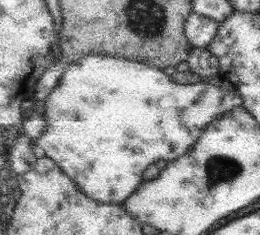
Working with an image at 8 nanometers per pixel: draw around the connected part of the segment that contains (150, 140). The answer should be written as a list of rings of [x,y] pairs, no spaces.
[[[94,53],[78,62],[65,64],[58,86],[44,100],[43,116],[47,129],[38,139],[31,139],[31,143],[53,158],[84,194],[101,203],[120,205],[140,188],[144,180],[142,176],[152,164],[160,160],[174,161],[184,156],[194,148],[212,121],[228,111],[241,109],[241,106],[242,98],[236,90],[227,93],[204,80],[178,84],[150,63]]]

